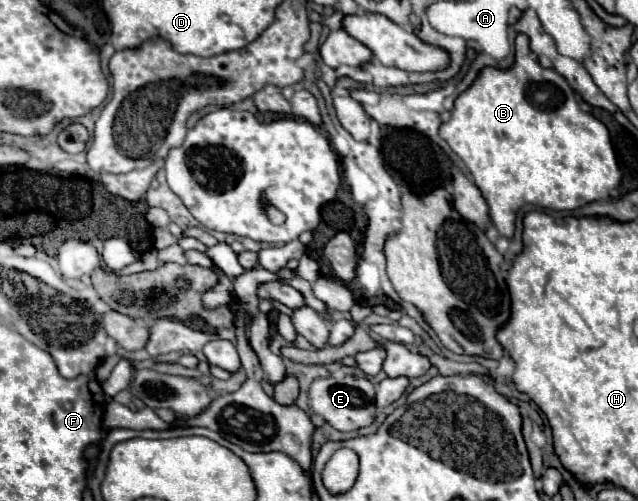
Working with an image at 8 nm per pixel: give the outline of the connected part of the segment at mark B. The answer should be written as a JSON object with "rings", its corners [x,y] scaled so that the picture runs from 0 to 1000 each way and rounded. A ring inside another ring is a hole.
{"rings":[[[812,68],[803,136],[755,136],[740,172],[715,196],[705,236],[690,251],[690,271],[727,319],[743,351],[743,367],[768,415],[768,439],[787,471],[803,475],[809,419],[821,407],[865,419],[900,419],[918,403],[953,395],[953,383],[972,367],[975,343],[966,327],[953,255],[931,232],[915,228],[900,196],[900,180],[887,156],[868,136],[846,132],[831,112],[824,68]]]}

